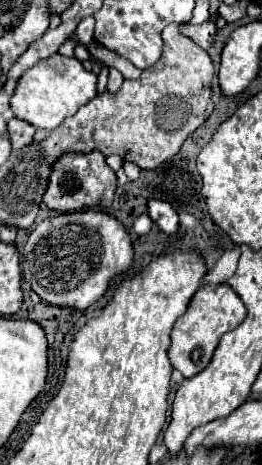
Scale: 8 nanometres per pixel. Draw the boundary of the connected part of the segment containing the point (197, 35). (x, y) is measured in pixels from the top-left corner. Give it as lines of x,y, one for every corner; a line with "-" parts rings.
207,20
207,22
203,24
183,24
183,26
181,26
181,34
183,34
183,36
189,36
197,46
201,46
201,48
205,48
205,50
213,44
213,36
215,36
216,30
216,22
211,22
211,20

